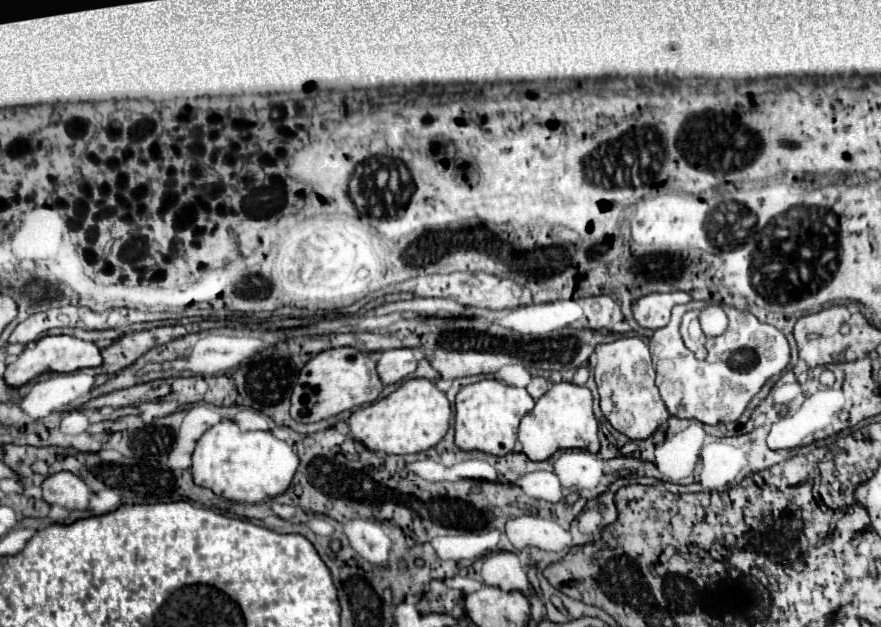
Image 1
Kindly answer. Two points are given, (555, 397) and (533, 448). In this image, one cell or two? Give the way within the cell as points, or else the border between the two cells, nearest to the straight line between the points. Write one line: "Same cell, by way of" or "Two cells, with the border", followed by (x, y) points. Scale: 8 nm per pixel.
Same cell, by way of (561, 403), (554, 431)

